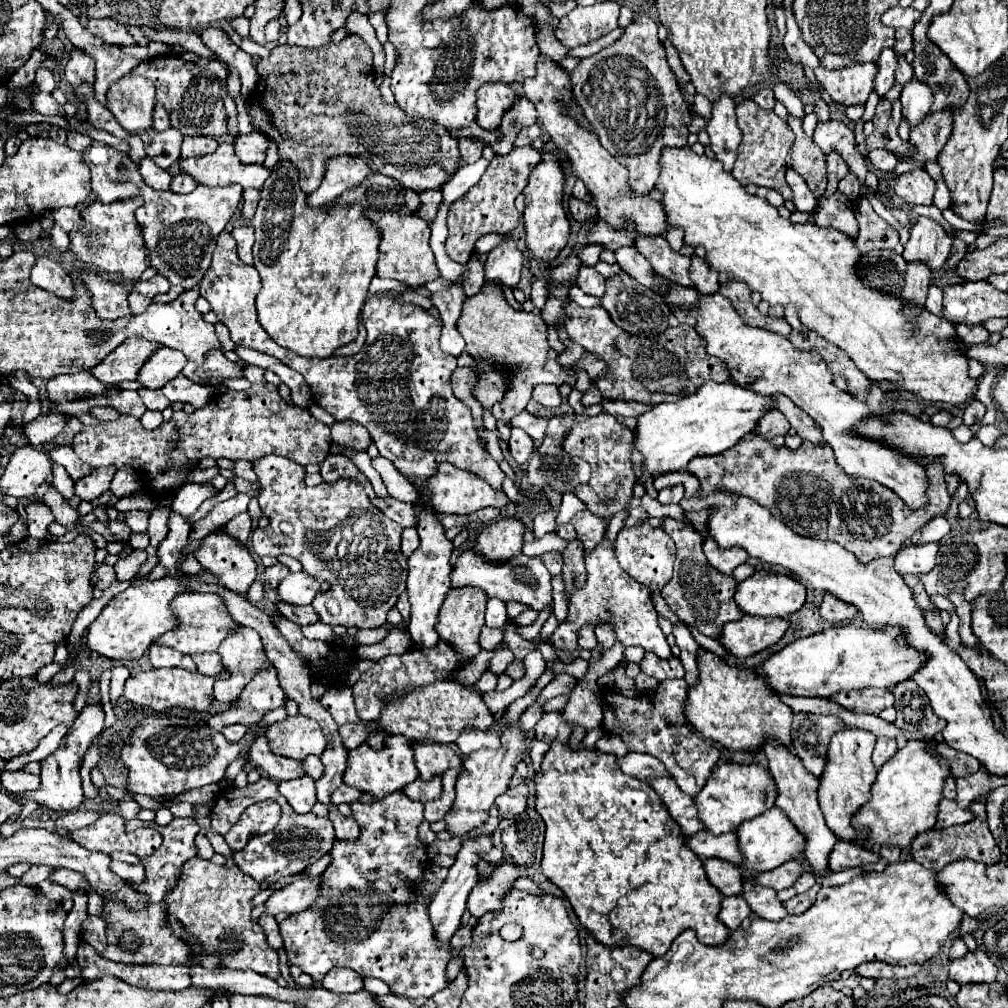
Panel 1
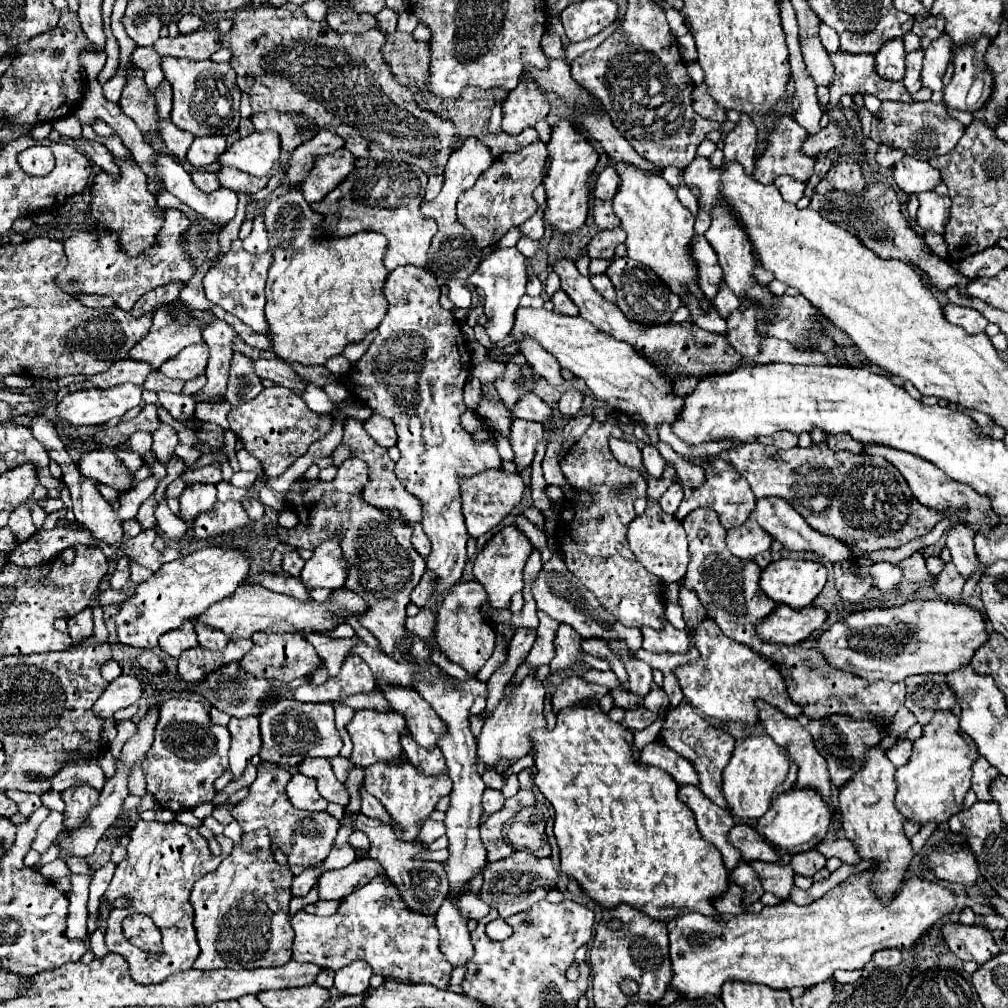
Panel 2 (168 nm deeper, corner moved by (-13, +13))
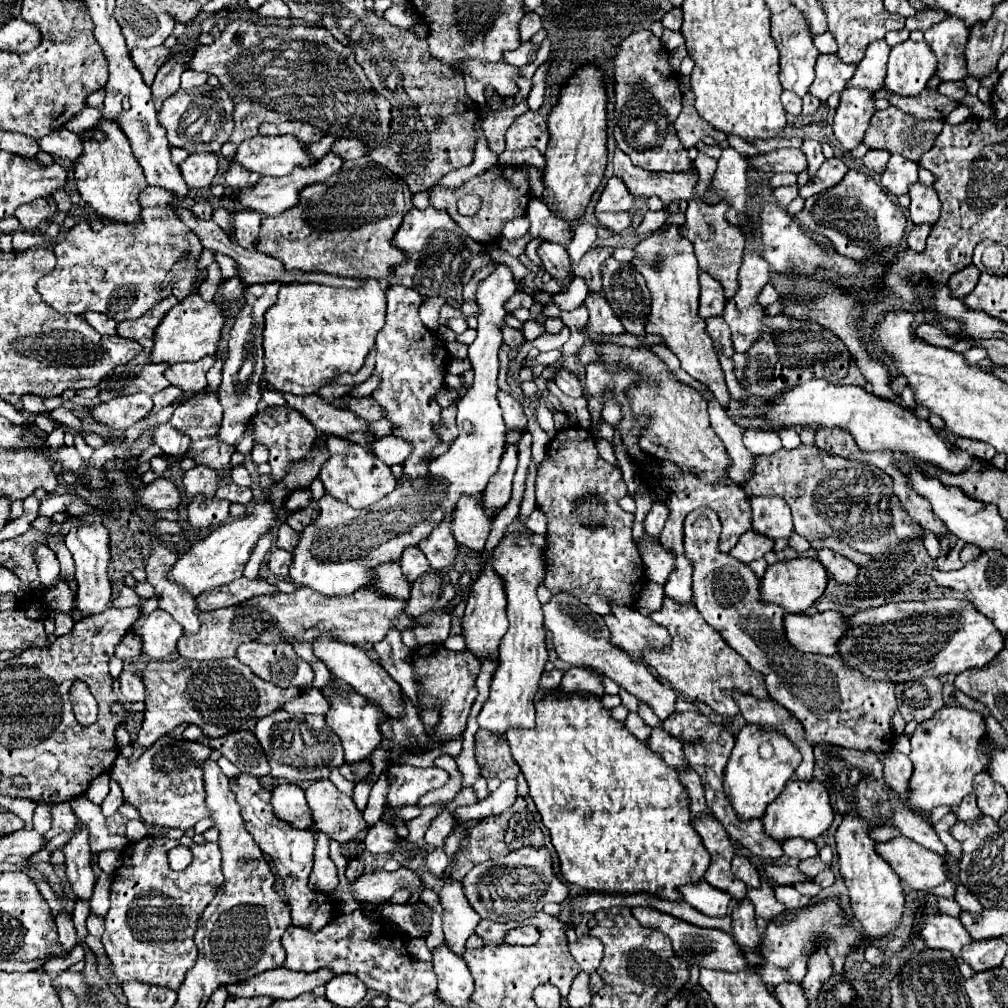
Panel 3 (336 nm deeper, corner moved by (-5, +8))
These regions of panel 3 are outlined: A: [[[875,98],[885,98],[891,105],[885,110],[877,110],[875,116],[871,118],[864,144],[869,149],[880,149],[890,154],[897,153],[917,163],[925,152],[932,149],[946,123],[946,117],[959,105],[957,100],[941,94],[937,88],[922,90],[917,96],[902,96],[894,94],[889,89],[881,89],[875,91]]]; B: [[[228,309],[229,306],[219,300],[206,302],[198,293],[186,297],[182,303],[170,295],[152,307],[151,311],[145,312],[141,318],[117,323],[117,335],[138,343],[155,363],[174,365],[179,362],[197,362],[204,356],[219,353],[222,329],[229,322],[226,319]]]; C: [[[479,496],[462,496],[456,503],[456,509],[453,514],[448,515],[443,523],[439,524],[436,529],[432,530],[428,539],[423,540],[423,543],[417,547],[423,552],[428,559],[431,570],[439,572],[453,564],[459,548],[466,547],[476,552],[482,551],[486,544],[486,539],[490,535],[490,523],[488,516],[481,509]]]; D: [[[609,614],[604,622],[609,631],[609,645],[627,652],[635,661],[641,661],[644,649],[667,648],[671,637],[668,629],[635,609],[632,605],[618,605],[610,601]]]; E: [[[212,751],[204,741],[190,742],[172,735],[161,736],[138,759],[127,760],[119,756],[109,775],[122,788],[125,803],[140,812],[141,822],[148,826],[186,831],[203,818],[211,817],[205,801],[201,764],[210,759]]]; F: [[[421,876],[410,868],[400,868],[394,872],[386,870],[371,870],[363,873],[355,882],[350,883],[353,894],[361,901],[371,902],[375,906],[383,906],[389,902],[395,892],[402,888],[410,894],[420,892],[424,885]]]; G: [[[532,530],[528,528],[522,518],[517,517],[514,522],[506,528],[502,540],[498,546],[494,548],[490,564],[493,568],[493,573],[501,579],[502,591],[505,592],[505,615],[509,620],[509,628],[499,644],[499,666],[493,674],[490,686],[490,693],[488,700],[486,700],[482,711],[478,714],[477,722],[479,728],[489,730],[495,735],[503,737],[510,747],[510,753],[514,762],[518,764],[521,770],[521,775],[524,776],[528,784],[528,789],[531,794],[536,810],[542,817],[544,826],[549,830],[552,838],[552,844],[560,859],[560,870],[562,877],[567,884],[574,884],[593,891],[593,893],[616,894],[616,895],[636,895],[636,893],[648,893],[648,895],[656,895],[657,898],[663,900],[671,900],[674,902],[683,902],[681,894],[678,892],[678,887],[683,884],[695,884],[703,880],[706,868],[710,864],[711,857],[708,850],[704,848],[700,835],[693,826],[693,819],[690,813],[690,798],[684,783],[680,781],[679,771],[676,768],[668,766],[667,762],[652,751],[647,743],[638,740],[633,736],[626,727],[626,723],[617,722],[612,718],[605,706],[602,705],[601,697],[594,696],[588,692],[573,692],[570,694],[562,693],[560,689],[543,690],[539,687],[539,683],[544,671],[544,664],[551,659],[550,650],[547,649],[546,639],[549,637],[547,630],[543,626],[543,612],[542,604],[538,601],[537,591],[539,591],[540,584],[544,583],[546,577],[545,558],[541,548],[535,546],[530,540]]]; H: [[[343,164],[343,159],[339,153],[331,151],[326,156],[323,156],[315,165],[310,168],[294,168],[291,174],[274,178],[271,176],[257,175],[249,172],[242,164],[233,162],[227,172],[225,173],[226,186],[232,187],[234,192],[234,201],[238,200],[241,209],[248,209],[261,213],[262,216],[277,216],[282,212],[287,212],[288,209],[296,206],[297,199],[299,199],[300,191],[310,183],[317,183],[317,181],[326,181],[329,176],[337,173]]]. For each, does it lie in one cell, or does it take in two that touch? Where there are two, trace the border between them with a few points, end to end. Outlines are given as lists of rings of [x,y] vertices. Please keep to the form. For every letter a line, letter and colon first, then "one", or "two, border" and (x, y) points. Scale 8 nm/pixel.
A: two, border (891, 105), (895, 105), (920, 118), (944, 119)
B: two, border (178, 303), (162, 318), (155, 329), (154, 343), (150, 353)
C: two, border (452, 514), (450, 522), (451, 536), (460, 547)
D: one
E: one
F: one
G: two, border (539, 687), (532, 700), (532, 726), (510, 727), (503, 736)
H: two, border (261, 177), (251, 185), (235, 190)

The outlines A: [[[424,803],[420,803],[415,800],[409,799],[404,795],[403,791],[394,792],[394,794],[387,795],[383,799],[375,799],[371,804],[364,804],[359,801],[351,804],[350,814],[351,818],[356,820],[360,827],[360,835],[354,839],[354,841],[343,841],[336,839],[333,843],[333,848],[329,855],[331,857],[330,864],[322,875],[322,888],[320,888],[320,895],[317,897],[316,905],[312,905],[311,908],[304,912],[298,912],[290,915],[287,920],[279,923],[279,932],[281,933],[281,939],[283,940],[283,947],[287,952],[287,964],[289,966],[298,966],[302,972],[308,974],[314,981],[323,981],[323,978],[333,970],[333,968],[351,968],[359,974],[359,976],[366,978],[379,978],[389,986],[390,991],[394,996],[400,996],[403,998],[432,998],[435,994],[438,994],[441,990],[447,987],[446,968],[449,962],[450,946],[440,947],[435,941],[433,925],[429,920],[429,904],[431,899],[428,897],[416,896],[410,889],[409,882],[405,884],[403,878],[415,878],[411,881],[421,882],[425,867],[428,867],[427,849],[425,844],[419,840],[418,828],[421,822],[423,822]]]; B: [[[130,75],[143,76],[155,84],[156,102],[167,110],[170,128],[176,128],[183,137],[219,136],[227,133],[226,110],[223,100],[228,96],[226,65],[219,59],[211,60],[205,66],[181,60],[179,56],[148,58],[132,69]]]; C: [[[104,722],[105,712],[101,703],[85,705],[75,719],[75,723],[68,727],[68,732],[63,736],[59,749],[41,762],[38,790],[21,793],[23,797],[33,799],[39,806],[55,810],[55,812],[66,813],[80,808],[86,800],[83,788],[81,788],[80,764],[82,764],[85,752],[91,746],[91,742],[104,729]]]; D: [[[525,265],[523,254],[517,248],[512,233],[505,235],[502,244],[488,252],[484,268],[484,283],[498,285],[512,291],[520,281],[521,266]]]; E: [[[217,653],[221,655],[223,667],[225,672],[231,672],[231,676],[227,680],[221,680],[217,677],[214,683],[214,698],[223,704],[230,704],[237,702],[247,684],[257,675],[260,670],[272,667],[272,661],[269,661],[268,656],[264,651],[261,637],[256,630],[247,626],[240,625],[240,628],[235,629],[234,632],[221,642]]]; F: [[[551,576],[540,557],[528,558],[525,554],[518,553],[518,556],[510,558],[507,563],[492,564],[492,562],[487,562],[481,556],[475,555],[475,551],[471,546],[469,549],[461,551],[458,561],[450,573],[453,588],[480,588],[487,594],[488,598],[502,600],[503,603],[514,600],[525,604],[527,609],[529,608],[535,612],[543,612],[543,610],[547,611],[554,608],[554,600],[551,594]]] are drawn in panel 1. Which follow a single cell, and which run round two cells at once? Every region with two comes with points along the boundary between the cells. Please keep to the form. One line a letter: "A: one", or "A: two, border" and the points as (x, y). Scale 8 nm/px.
A: one
B: one
C: one
D: one
E: one
F: one

